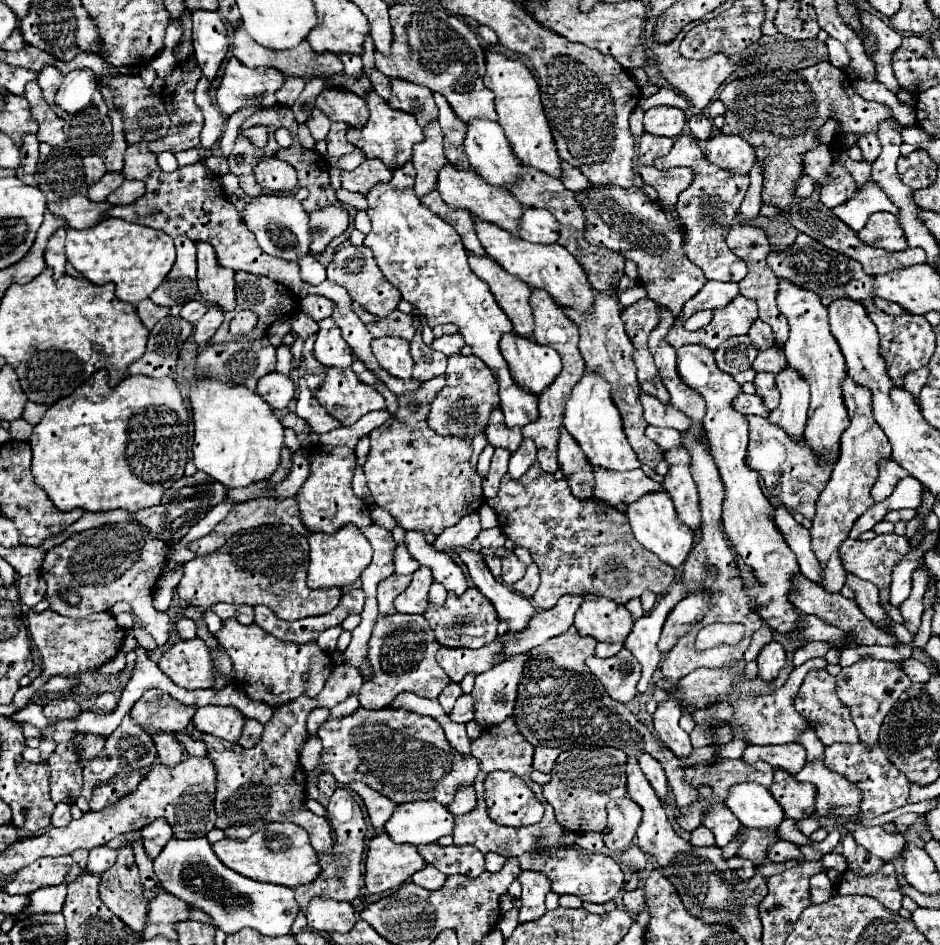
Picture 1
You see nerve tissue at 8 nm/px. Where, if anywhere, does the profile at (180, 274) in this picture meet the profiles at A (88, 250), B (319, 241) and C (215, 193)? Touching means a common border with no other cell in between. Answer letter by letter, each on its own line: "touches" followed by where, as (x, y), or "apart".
A: touches (170, 268)
B: apart
C: touches (186, 237)

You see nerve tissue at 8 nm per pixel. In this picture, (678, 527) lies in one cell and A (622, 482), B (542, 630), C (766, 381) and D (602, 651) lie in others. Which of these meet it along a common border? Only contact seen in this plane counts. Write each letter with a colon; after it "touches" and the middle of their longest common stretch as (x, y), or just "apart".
A: touches (645, 495)
B: apart
C: apart
D: apart

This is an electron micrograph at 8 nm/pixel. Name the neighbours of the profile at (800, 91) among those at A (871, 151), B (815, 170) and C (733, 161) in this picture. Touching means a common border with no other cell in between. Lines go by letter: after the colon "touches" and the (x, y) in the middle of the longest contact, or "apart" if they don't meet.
A: touches (868, 133)
B: touches (802, 156)
C: touches (742, 139)

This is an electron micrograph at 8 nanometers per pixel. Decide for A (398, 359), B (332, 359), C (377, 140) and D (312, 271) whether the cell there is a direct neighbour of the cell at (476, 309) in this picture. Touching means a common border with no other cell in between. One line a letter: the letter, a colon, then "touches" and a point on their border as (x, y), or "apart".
A: apart
B: apart
C: touches (402, 165)
D: apart

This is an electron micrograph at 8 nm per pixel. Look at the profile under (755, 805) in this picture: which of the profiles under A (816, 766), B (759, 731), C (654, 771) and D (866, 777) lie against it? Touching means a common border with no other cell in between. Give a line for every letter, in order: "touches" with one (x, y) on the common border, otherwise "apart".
A: apart
B: apart
C: apart
D: apart

